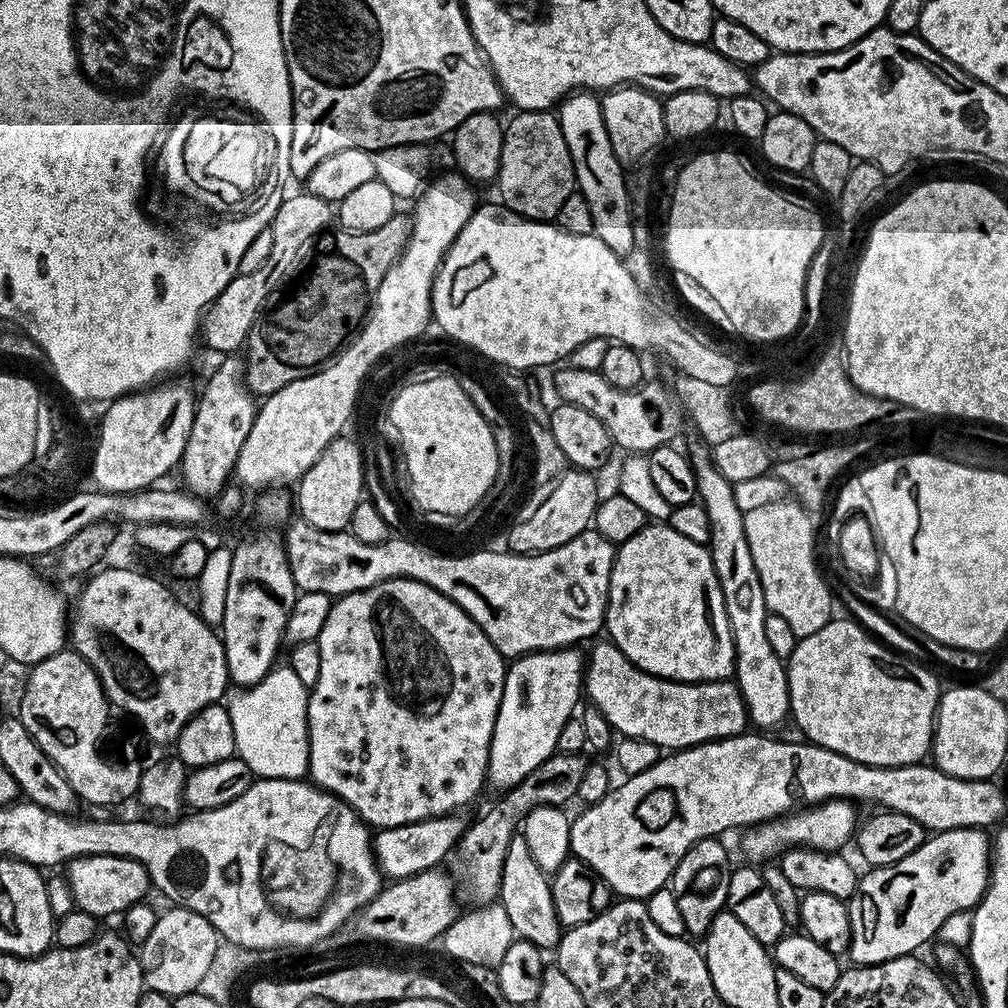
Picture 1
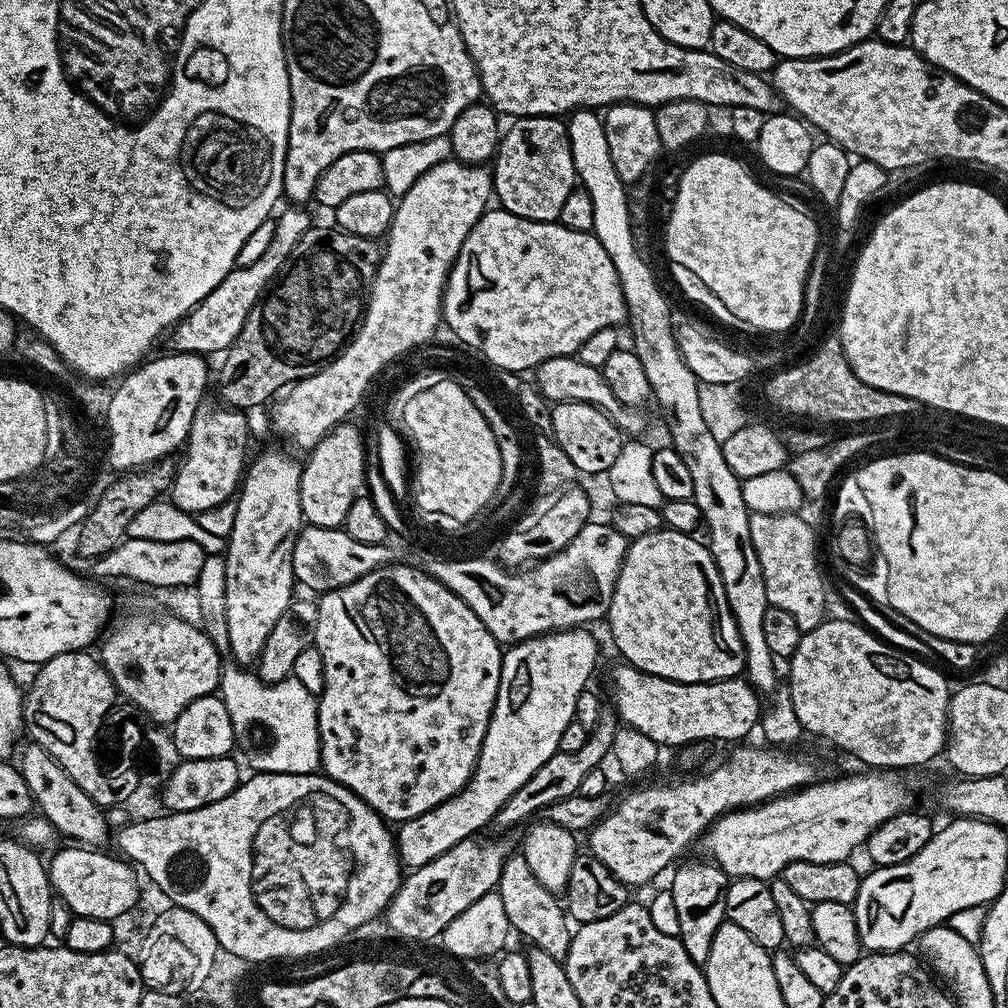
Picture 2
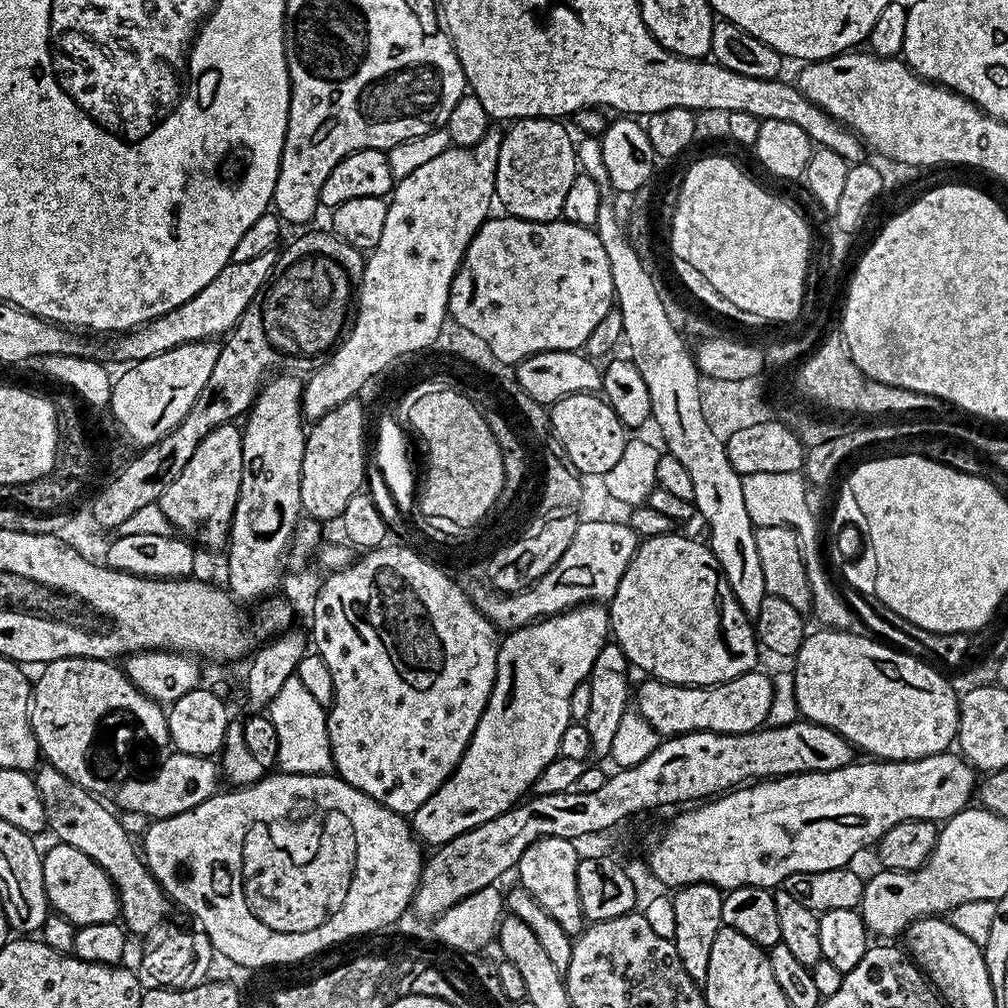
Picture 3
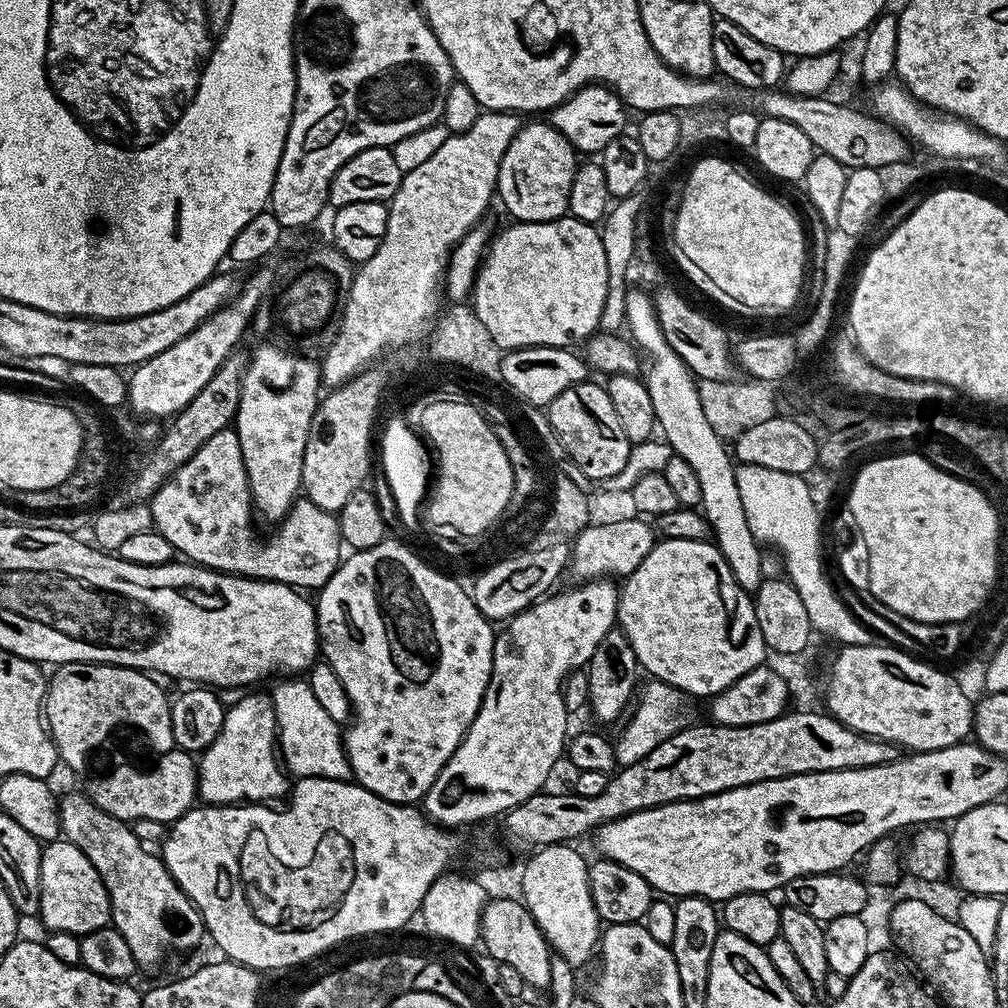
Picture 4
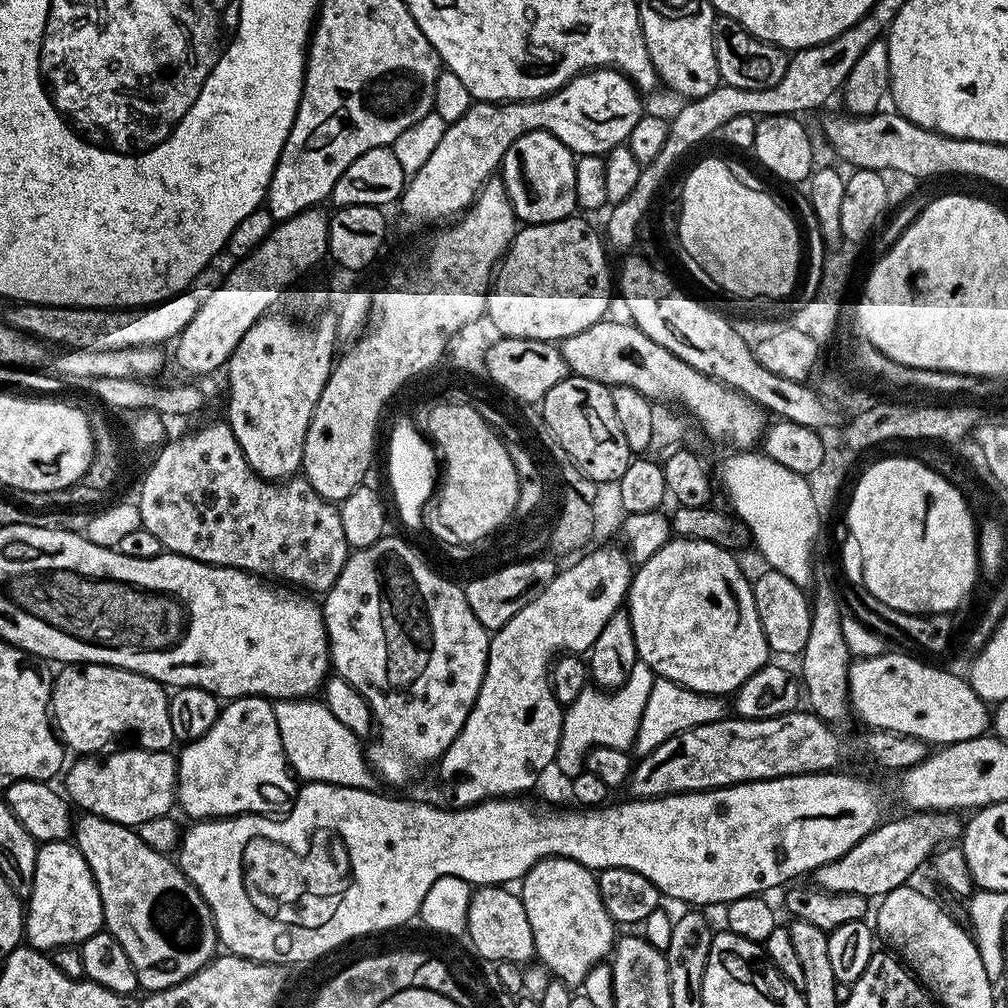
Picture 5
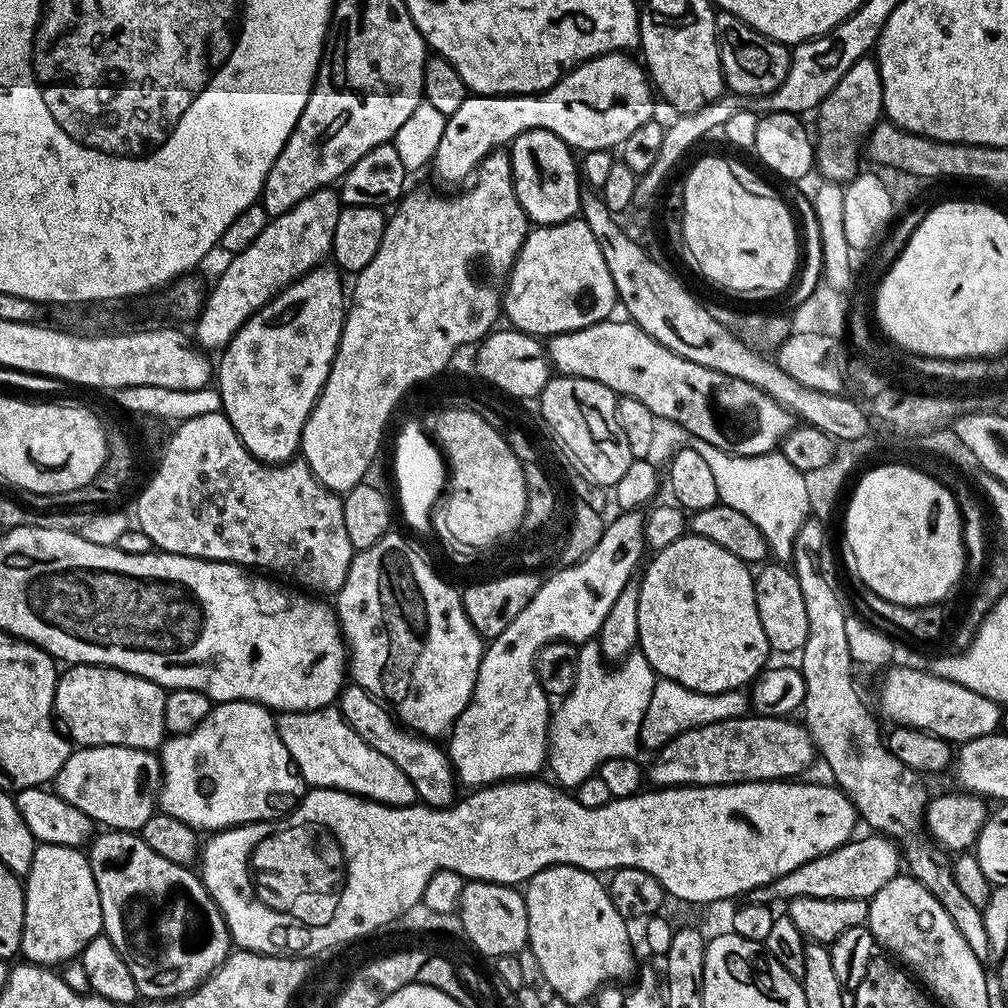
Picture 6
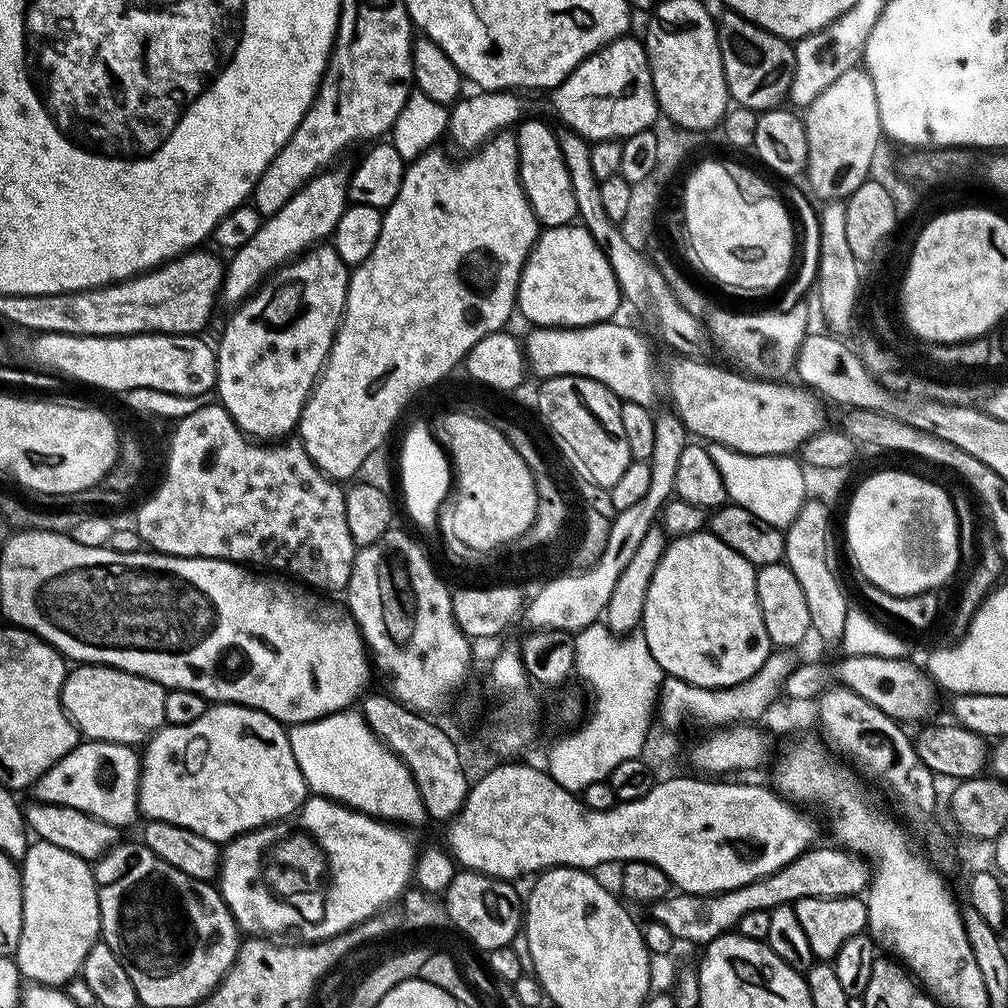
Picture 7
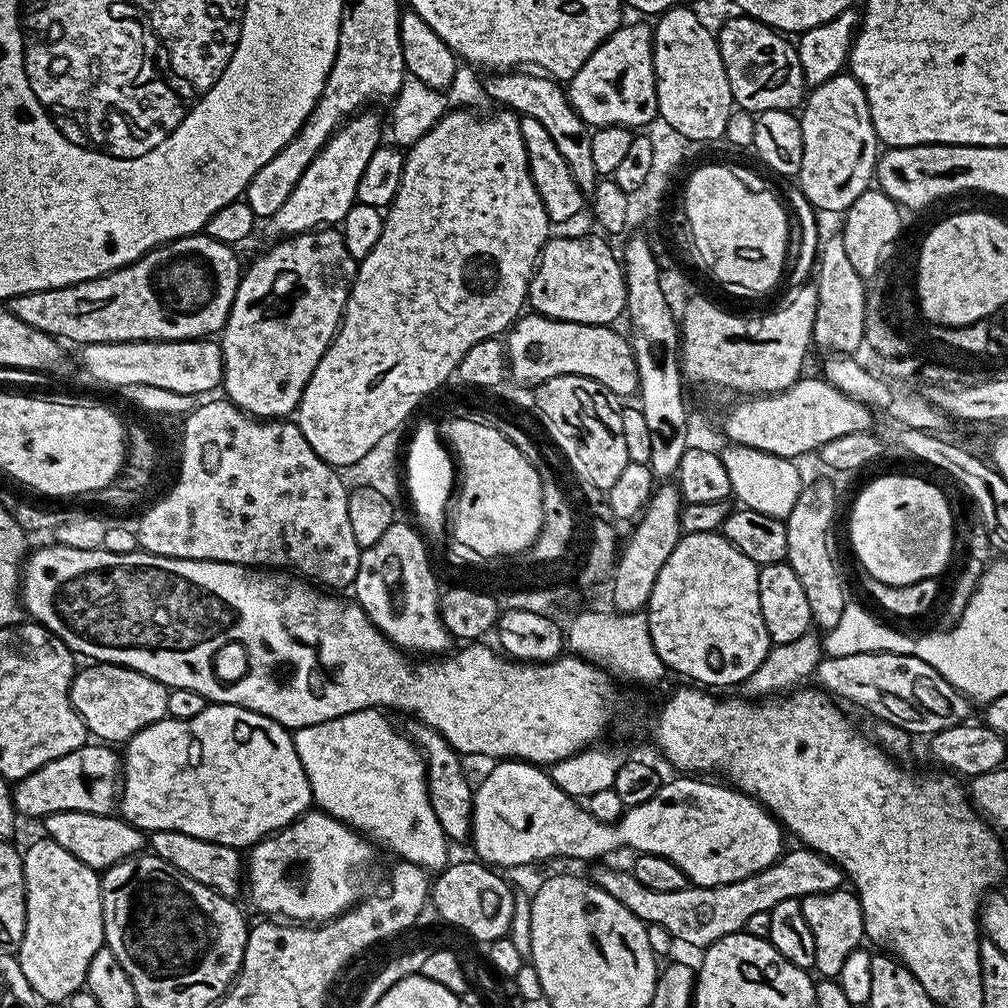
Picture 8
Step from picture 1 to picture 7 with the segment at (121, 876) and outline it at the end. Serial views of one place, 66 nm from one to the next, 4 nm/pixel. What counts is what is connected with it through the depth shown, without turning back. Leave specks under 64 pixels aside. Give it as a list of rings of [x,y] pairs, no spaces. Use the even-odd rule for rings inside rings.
[[[36,840],[29,843],[28,853],[22,861],[22,883],[24,886],[24,905],[22,906],[22,934],[14,959],[21,977],[34,984],[64,986],[69,980],[81,975],[86,954],[101,939],[100,907],[96,893],[96,880],[92,876],[89,861],[62,850],[62,846],[50,846],[50,842]]]

